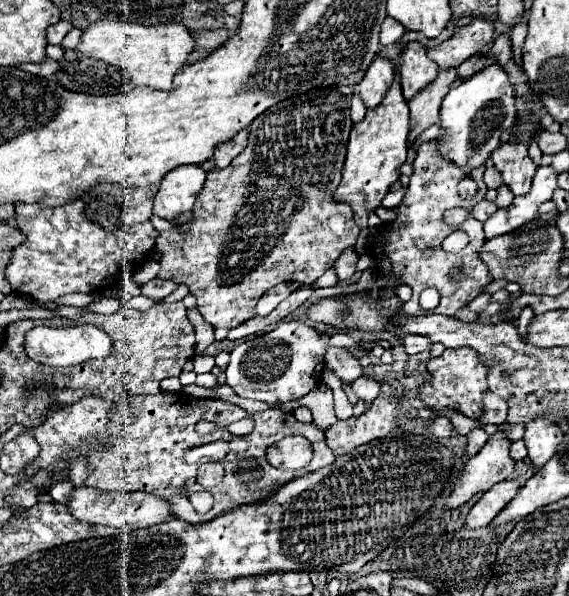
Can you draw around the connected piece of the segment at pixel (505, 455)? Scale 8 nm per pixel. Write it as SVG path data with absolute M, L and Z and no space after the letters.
M504 432L490 436L486 446L466 462L462 476L454 484L444 508L454 510L470 502L476 494L486 492L492 484L510 478L514 462L510 458L510 440Z

